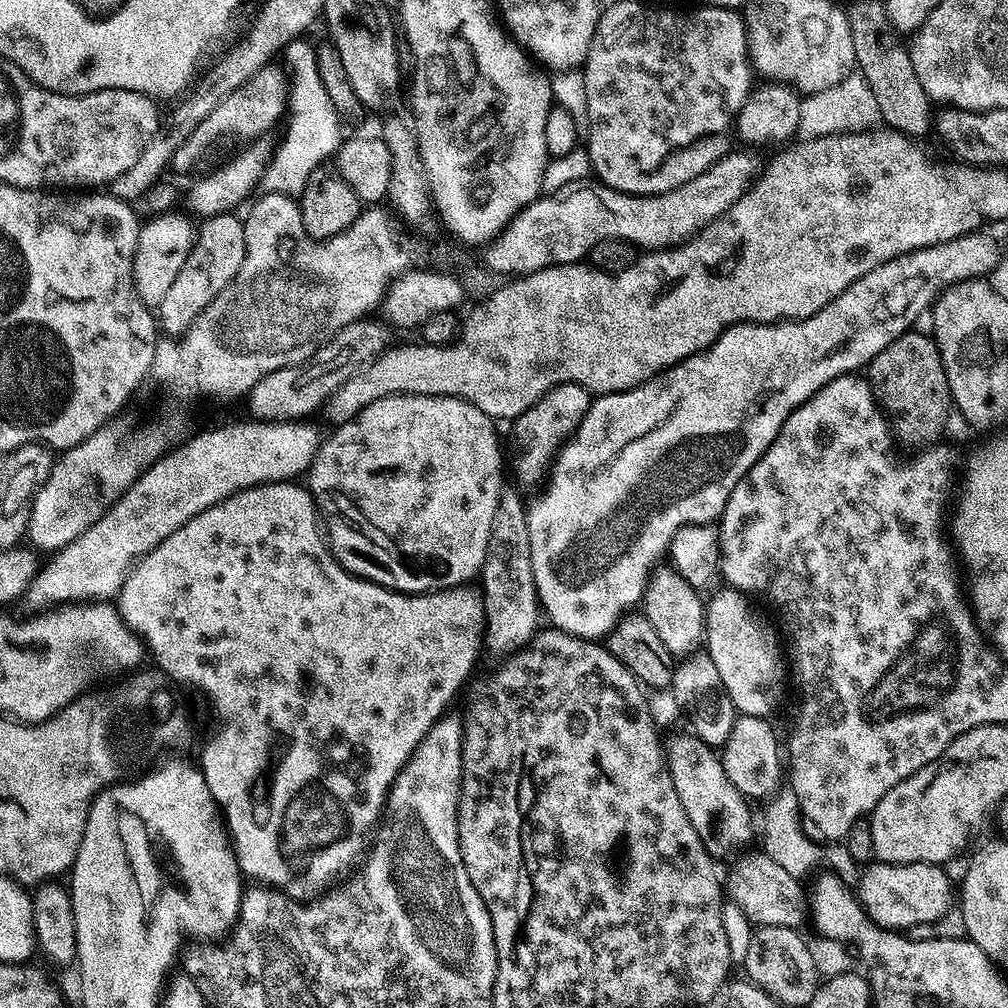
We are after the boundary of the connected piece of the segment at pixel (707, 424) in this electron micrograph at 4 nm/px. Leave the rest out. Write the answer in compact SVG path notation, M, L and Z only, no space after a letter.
M977 230L968 233L967 236L959 236L957 240L951 240L945 244L935 244L929 248L919 248L913 252L902 254L858 278L834 302L822 306L818 314L814 314L805 320L786 320L775 324L731 324L720 337L701 352L695 352L692 356L670 365L663 372L657 372L646 382L642 382L636 388L625 392L609 392L600 394L588 407L588 412L582 418L582 422L571 436L565 439L556 452L547 473L548 485L544 488L541 496L536 496L527 505L528 529L530 530L530 562L534 570L534 582L536 583L536 598L547 623L553 628L561 628L563 632L569 632L572 636L580 636L584 640L599 641L607 637L624 620L626 614L633 611L632 608L641 603L644 591L648 588L648 581L652 579L653 572L661 563L660 559L668 556L668 547L679 528L685 528L691 524L712 524L719 521L724 513L726 502L738 486L738 482L758 462L758 458L774 442L778 430L786 422L786 418L798 406L802 406L822 386L826 386L834 378L856 374L865 366L871 364L875 356L890 342L894 342L899 336L913 327L912 324L920 315L927 313L936 303L937 296L947 288L953 288L967 280L978 280L987 277L987 272L992 272L1000 264L1000 248L988 236L983 236L983 231Z

